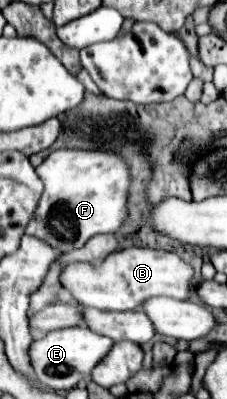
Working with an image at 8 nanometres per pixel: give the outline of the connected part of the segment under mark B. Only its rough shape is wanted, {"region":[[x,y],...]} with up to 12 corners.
{"region":[[118,249],[68,263],[60,283],[100,311],[184,301],[192,267],[176,253]]}

